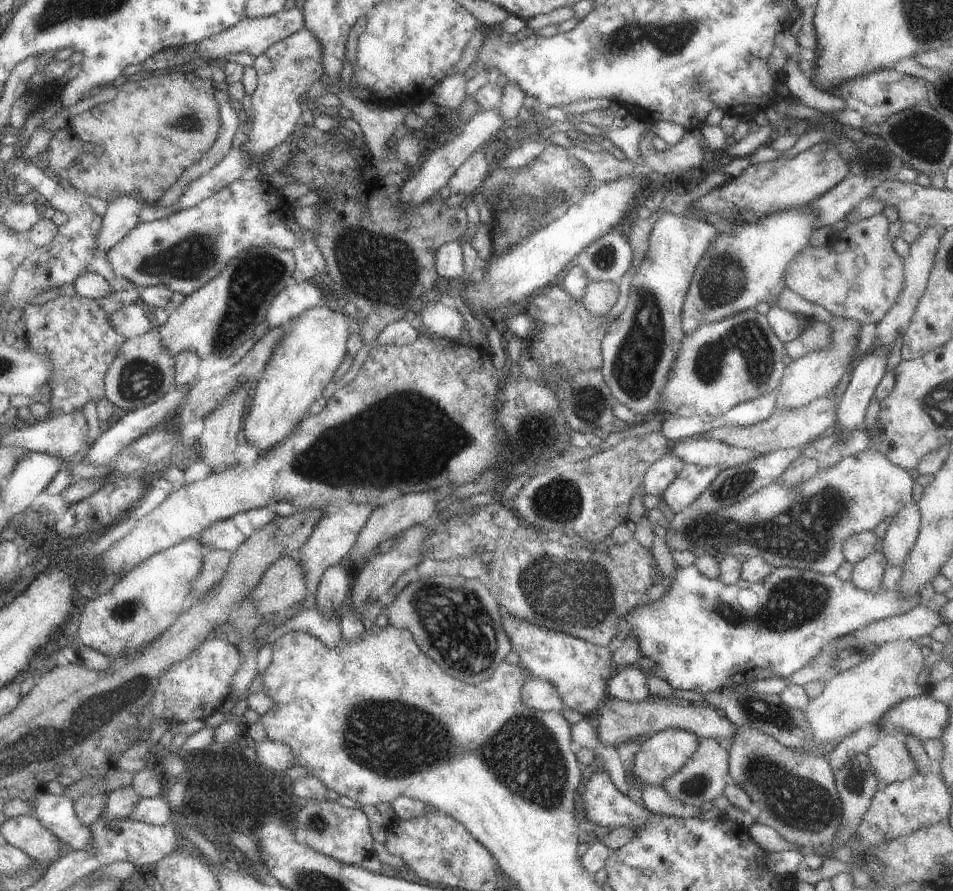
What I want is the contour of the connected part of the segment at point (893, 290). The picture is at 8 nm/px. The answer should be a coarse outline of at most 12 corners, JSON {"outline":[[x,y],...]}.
{"outline":[[885,214],[785,268],[831,316],[879,324],[903,290]]}

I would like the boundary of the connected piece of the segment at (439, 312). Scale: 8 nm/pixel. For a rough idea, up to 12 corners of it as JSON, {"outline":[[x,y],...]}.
{"outline":[[441,302],[419,312],[421,326],[431,338],[457,344],[465,320]]}

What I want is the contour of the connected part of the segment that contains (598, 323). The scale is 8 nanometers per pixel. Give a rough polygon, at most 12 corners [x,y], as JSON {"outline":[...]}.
{"outline":[[559,288],[527,300],[543,322],[531,356],[571,372],[601,364],[613,316],[593,318]]}

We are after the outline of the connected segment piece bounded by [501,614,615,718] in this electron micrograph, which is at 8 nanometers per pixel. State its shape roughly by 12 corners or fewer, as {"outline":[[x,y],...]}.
{"outline":[[503,620],[517,666],[587,718],[613,674],[611,652]]}

